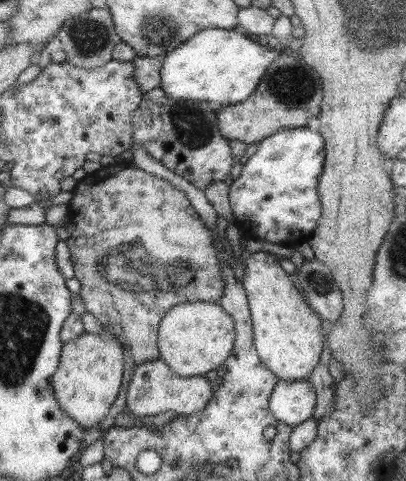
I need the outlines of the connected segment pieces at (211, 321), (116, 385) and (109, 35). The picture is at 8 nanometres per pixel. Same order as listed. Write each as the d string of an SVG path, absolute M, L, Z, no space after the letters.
M184 302L168 310L159 324L159 359L182 377L206 375L218 370L230 357L236 340L234 318L214 302Z
M84 332L62 347L60 363L51 378L52 388L62 411L70 415L84 432L96 428L106 418L122 388L125 348L114 335Z
M108 7L92 8L92 10L86 10L77 17L68 18L68 20L64 21L64 25L55 37L62 43L62 50L66 53L66 60L72 66L92 69L100 67L113 59L112 51L121 41L121 38L117 35L113 24L113 16Z

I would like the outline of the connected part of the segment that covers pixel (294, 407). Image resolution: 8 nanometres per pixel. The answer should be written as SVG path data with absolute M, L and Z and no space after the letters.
M279 380L269 407L281 423L295 427L312 418L316 400L314 387L307 380Z

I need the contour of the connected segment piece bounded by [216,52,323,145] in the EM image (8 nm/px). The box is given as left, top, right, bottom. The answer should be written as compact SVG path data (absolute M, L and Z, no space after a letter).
M283 53L268 66L258 82L258 88L242 102L220 108L216 112L218 128L222 137L241 140L247 145L280 130L306 126L309 119L318 117L323 98L322 81L317 72L302 60L298 62L289 53Z

